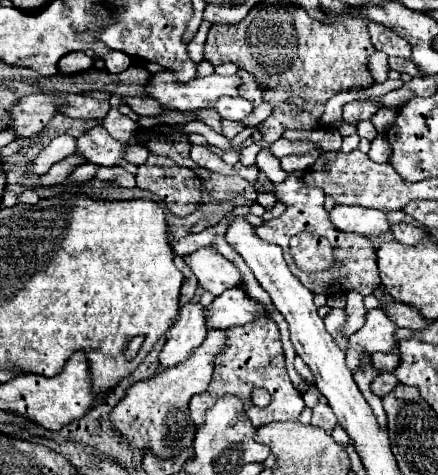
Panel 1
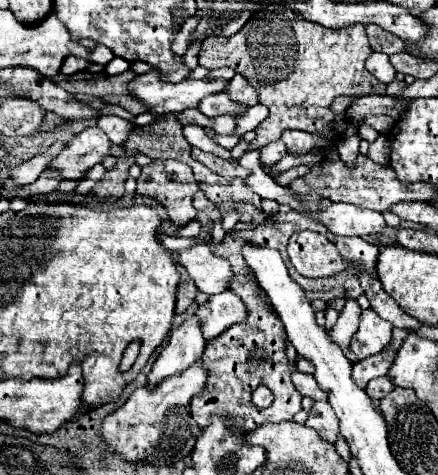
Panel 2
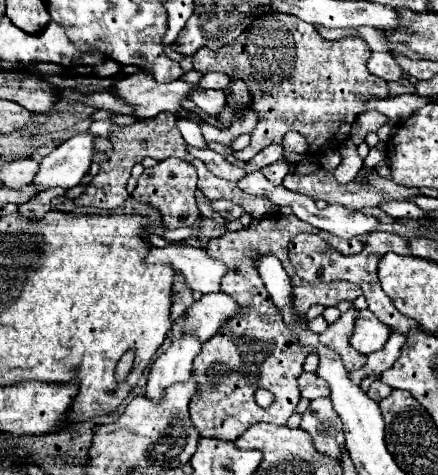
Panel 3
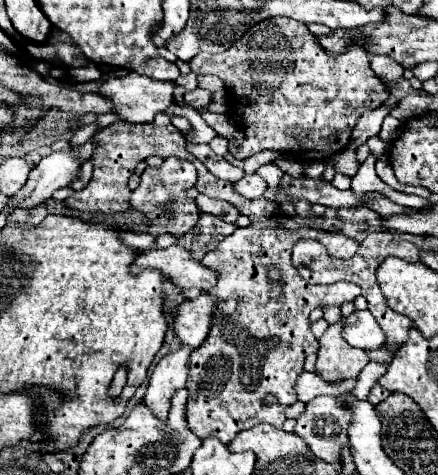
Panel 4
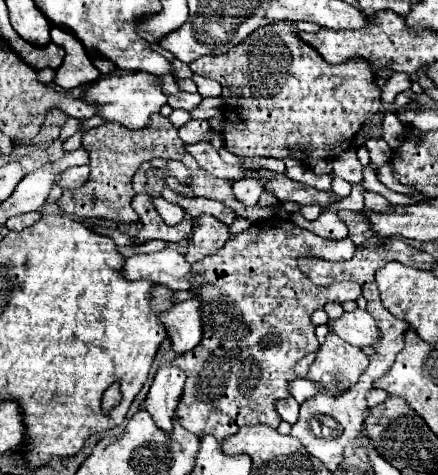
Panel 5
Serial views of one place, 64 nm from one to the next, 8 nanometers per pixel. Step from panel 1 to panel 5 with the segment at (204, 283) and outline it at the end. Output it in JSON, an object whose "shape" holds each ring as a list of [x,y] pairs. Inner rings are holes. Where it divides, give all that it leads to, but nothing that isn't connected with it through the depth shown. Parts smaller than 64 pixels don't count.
{"shape":[[[172,248],[130,256],[122,268],[126,280],[152,280],[152,284],[164,284],[172,290],[190,290],[190,286],[204,282],[200,276],[190,280],[190,272],[192,266]]]}

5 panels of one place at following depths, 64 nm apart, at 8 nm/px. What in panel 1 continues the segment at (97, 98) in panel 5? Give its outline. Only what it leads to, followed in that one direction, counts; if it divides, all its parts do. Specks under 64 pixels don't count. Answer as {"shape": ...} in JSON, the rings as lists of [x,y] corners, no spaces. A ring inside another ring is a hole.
{"shape":[[[164,70],[150,76],[146,84],[146,94],[154,98],[166,110],[198,110],[214,104],[220,96],[238,96],[240,78],[234,76],[206,76],[188,80],[184,84],[174,80],[174,74]]]}

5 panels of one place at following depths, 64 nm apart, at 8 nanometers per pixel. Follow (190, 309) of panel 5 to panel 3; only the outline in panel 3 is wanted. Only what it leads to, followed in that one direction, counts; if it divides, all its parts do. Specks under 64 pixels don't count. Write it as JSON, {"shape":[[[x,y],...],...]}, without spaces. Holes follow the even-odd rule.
{"shape":[[[204,294],[198,302],[194,302],[184,314],[184,334],[196,336],[200,342],[210,340],[216,330],[240,312],[240,306],[228,294]]]}

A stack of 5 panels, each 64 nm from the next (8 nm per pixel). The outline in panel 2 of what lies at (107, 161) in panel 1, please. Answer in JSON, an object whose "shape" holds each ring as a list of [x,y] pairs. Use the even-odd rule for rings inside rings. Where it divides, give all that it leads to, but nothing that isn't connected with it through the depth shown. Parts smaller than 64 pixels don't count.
{"shape":[[[92,126],[66,142],[64,152],[60,152],[48,168],[58,170],[60,180],[82,180],[82,176],[106,156],[110,156],[110,140],[100,128]]]}

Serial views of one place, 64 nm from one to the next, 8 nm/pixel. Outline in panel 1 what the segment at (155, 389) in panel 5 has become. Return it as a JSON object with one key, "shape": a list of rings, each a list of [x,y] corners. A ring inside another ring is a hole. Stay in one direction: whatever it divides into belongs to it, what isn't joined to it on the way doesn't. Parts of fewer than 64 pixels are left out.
{"shape":[[[188,302],[178,320],[170,326],[166,334],[166,344],[158,358],[158,370],[168,370],[192,356],[192,352],[204,342],[206,318],[204,308],[198,302]]]}

